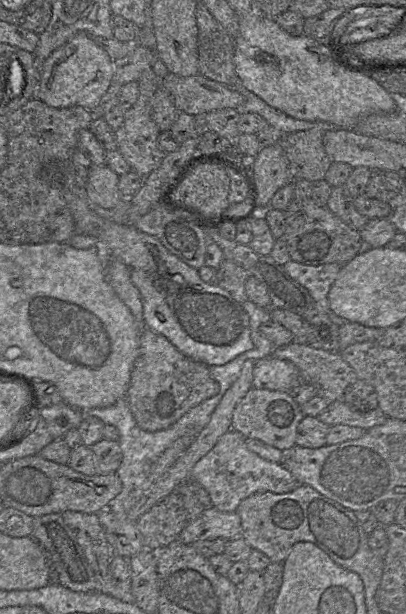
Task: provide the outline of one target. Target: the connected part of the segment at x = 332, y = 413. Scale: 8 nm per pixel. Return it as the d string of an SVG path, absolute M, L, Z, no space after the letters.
M343 400L333 401L317 418L329 425L347 425L369 430L384 424L388 417L379 409L361 412L350 408Z

